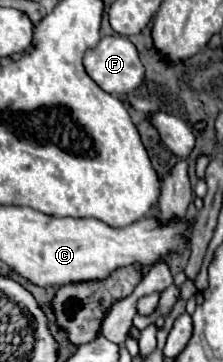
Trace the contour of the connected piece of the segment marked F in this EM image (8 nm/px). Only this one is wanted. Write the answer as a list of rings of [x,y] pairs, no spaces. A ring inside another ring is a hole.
[[[105,36],[105,38],[101,38],[97,48],[93,48],[85,54],[83,66],[85,66],[85,72],[93,78],[93,82],[109,94],[129,94],[143,82],[143,76],[145,76],[145,66],[139,60],[137,48],[125,36]]]

